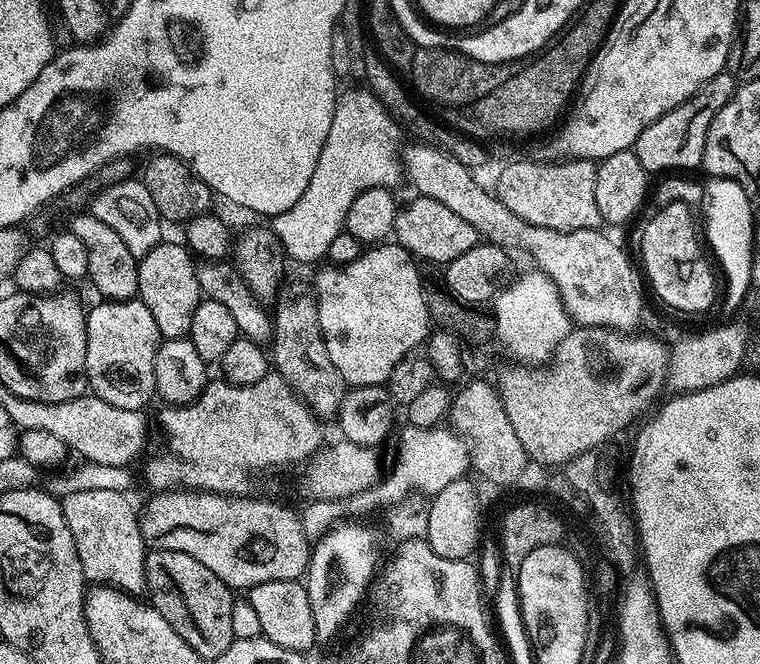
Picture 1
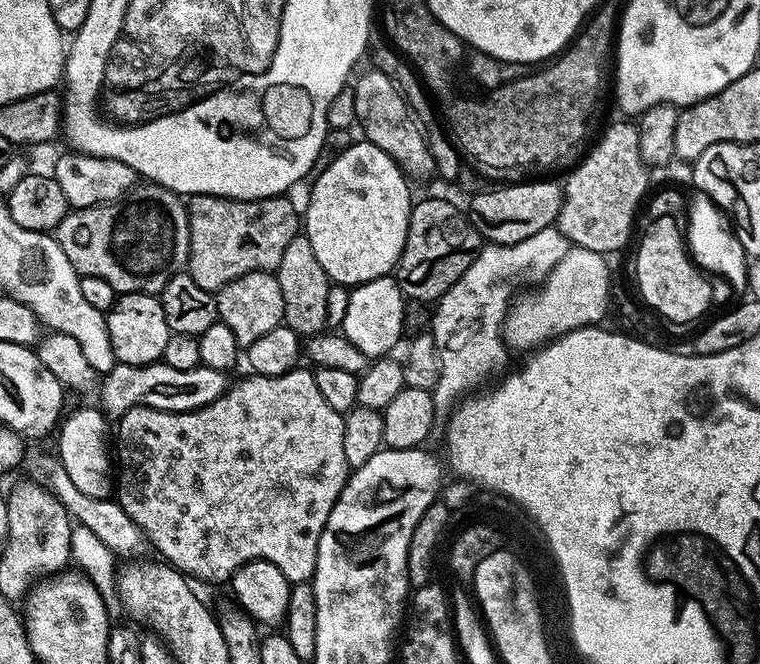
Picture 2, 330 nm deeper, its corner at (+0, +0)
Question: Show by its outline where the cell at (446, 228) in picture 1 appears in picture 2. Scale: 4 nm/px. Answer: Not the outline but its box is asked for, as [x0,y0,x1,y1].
[466,178,562,244]

